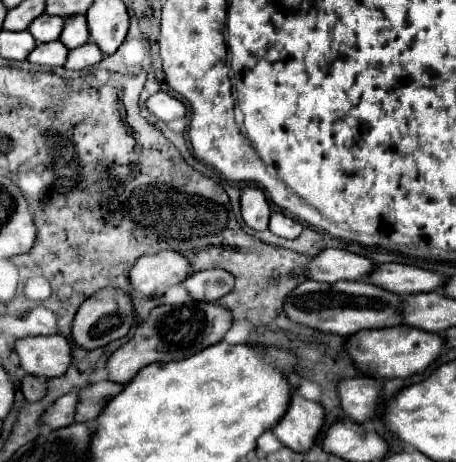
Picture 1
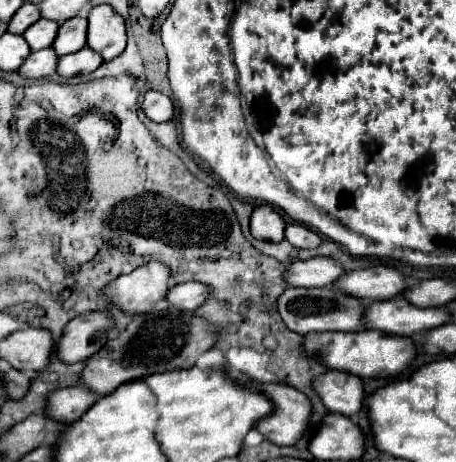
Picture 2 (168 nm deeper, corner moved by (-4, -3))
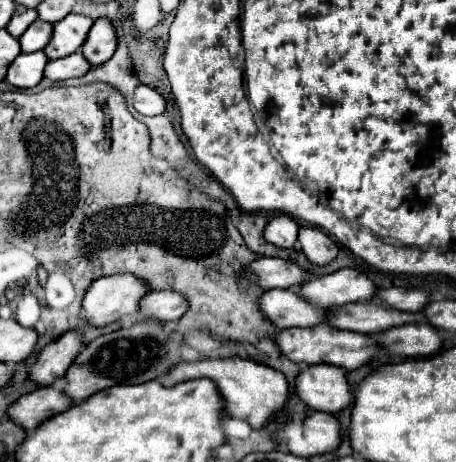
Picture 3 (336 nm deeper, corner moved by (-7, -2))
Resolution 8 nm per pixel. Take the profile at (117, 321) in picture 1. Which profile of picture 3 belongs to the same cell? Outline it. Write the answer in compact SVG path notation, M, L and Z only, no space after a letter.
M66 332L58 340L46 344L30 366L28 378L38 386L50 386L56 378L62 378L66 374L68 366L80 352L80 344L82 336L78 332Z

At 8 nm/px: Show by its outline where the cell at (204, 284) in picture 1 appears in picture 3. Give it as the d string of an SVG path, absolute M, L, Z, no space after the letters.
M160 290L160 292L148 292L142 300L140 300L140 310L142 314L146 314L148 318L156 320L156 322L172 322L172 320L180 320L184 316L188 308L188 302L182 294L172 292L172 290Z

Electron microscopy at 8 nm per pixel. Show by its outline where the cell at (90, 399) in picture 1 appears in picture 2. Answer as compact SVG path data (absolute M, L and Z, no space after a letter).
M77 385L77 387L67 387L67 389L57 389L49 395L47 401L47 413L59 423L71 425L81 415L99 399L99 395L93 395L89 387Z

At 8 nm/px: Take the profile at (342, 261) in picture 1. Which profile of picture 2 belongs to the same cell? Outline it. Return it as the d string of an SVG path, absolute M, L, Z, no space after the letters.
M313 257L291 263L285 281L289 287L325 287L333 285L343 273L345 269L335 257Z

